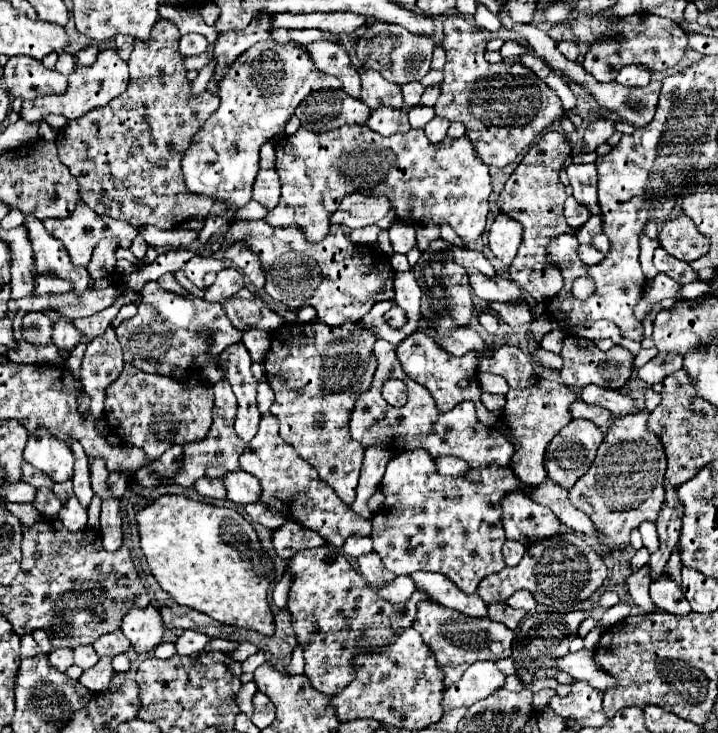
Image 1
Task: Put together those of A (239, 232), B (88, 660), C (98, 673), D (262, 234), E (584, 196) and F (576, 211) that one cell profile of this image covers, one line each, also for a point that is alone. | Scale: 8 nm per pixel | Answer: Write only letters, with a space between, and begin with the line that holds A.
A D
B
C
E
F

